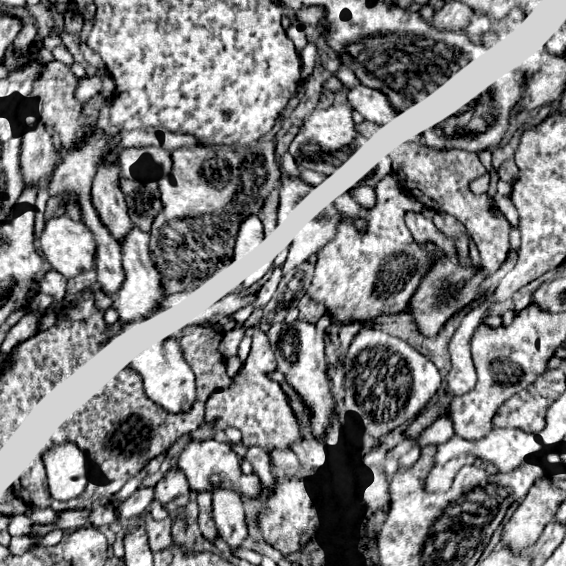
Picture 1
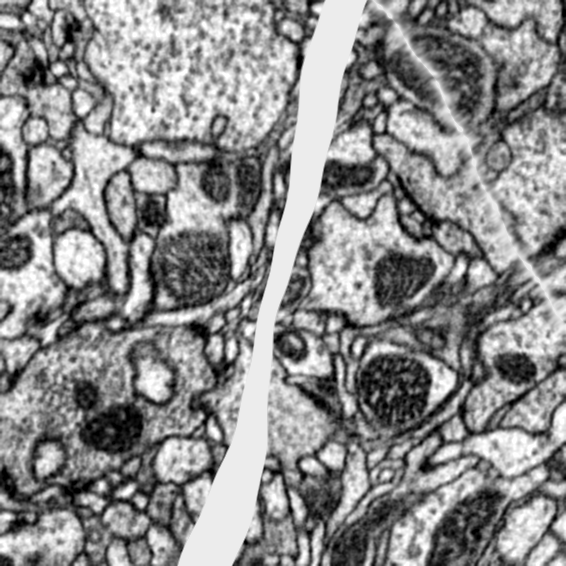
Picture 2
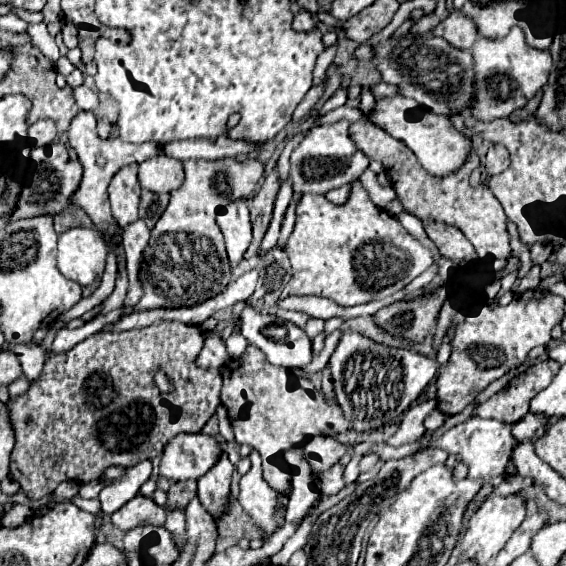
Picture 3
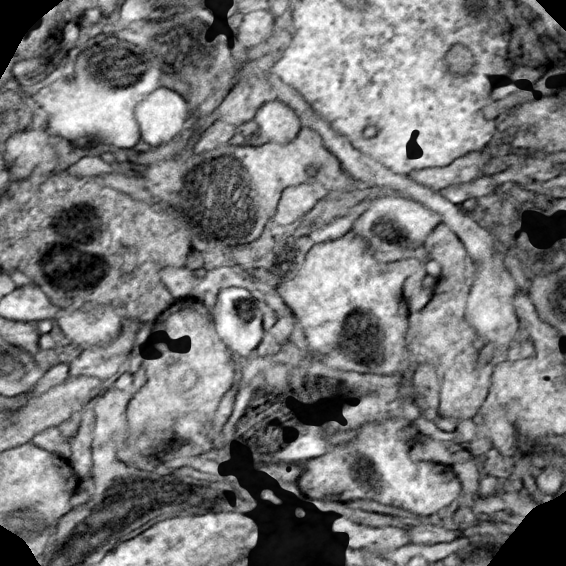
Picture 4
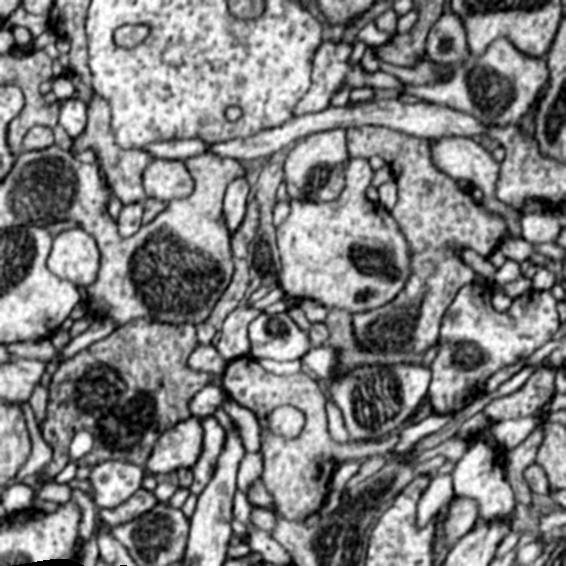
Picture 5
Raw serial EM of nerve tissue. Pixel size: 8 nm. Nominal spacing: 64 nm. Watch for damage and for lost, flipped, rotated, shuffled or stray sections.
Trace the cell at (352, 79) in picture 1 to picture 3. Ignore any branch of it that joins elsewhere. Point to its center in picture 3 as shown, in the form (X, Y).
(383, 90)

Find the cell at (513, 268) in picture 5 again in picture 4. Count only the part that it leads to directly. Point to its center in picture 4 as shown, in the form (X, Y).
(431, 431)

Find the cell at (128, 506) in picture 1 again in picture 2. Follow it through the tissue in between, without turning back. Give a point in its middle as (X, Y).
(125, 492)

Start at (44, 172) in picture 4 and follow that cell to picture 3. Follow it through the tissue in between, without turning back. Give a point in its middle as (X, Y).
(32, 356)

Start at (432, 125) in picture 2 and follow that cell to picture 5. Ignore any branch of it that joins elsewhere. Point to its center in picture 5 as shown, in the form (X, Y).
(462, 157)

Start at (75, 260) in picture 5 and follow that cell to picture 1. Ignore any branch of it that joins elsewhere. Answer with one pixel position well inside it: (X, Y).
(66, 245)

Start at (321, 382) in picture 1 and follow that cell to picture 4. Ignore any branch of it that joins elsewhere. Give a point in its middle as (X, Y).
(238, 319)

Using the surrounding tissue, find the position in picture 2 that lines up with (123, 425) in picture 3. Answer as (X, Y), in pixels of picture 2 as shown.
(111, 427)

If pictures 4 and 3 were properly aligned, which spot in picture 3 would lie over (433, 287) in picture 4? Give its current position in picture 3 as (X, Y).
(389, 177)

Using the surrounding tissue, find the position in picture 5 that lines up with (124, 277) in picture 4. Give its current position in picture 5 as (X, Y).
(169, 394)

